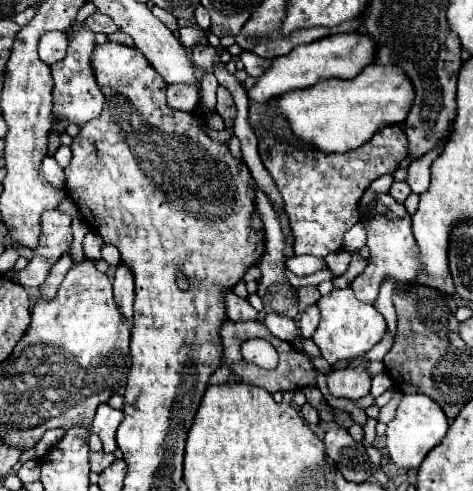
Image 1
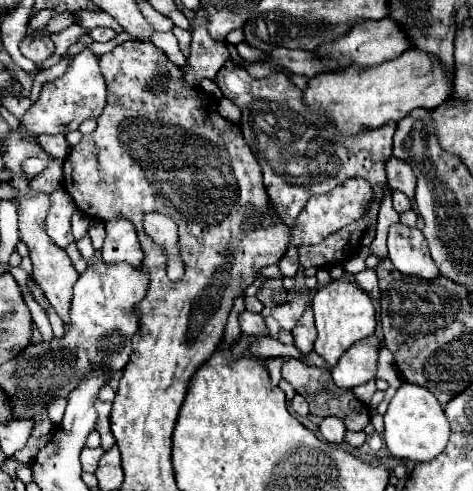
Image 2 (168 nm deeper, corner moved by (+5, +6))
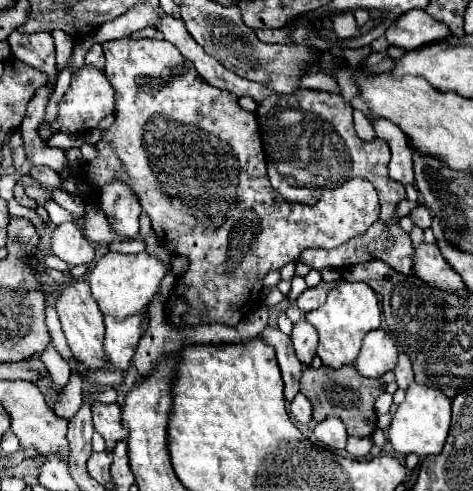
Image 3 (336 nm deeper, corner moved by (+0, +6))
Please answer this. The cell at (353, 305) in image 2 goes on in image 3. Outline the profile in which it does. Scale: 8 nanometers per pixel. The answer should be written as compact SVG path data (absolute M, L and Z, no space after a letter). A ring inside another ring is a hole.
M338 282L330 292L324 306L312 310L306 314L306 320L318 330L320 342L318 342L318 356L322 358L324 366L342 368L346 364L354 364L362 338L380 326L380 306L374 290L368 288L368 284L362 282Z

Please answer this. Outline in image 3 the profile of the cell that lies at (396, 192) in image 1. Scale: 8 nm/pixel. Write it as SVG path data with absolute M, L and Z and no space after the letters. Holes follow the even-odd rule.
M424 204L416 206L416 208L410 212L410 218L412 218L412 222L414 222L416 226L420 226L420 228L428 228L430 222L432 222L430 212L428 212L428 208L426 208Z

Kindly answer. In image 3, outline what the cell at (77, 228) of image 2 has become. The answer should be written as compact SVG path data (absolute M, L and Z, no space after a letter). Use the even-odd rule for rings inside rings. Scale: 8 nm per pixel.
M48 202L44 208L48 210L48 214L50 214L50 222L52 222L54 226L58 226L58 224L62 224L62 222L74 222L74 216L72 216L66 208L58 206L56 202Z

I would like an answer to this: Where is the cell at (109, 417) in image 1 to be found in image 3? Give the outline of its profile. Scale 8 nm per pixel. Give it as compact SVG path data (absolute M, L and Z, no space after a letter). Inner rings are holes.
M94 404L92 406L92 418L94 418L94 428L104 436L106 440L106 450L112 450L118 440L126 438L126 428L122 426L122 416L120 416L120 406L118 404Z

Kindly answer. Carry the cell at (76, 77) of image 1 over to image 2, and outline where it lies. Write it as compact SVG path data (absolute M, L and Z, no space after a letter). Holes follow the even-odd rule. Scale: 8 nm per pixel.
M85 48L71 60L67 72L61 78L43 84L37 102L21 118L21 124L25 124L25 128L35 136L69 134L77 130L83 120L99 118L105 108L105 98L107 98L107 88L97 64L97 56L89 48Z

